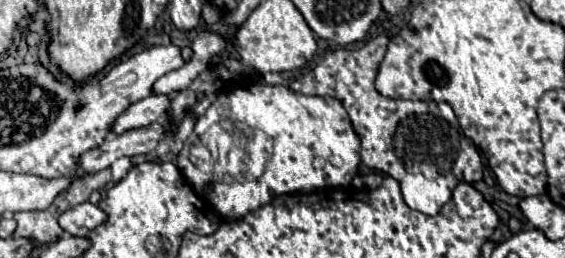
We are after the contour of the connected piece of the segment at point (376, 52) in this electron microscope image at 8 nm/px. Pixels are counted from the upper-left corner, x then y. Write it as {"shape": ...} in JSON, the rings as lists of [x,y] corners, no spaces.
{"shape":[[[379,35],[361,49],[330,51],[307,75],[293,81],[291,89],[303,95],[329,95],[341,101],[361,139],[361,161],[397,179],[403,199],[411,209],[425,215],[437,215],[451,199],[457,183],[475,183],[481,179],[481,155],[473,141],[463,135],[447,103],[389,99],[377,93],[375,75],[387,43],[389,37]]]}

